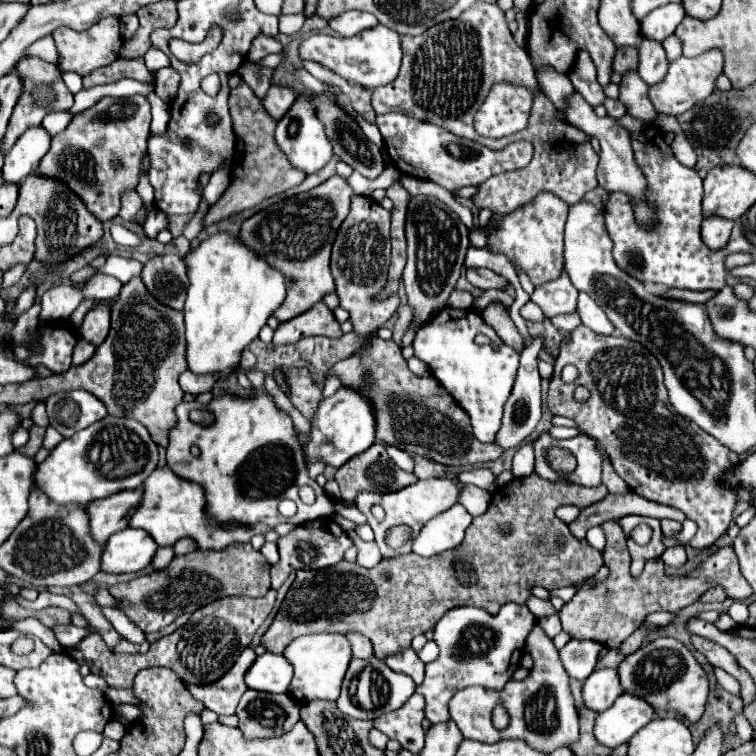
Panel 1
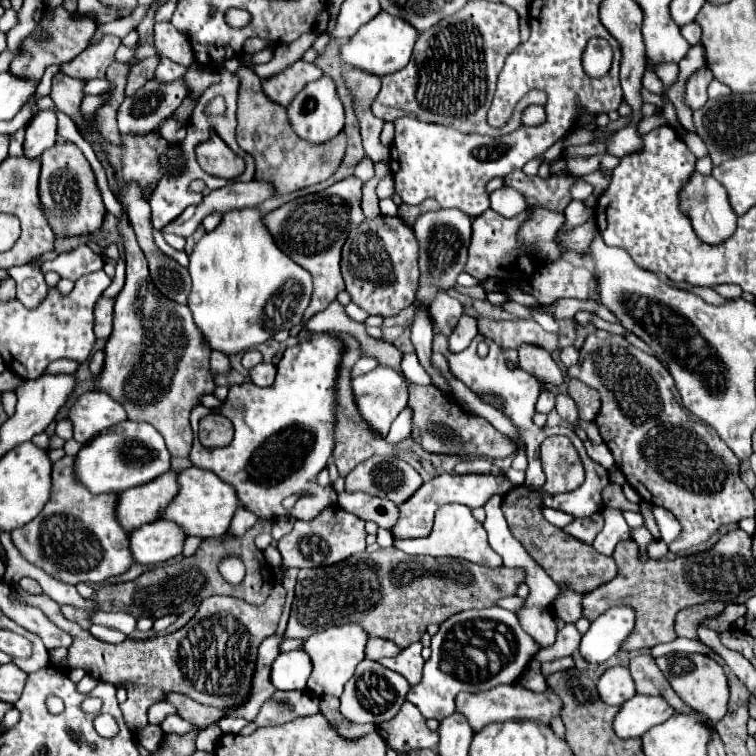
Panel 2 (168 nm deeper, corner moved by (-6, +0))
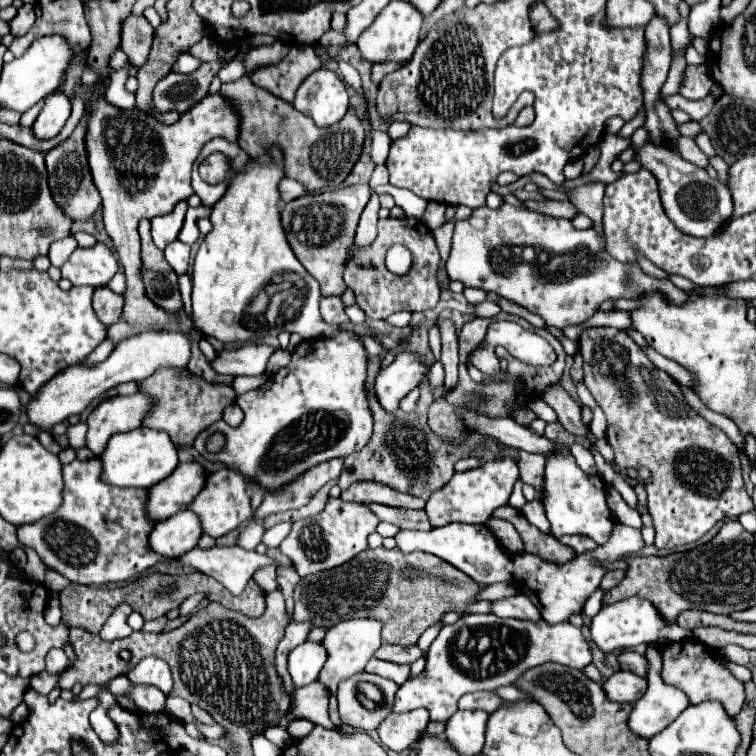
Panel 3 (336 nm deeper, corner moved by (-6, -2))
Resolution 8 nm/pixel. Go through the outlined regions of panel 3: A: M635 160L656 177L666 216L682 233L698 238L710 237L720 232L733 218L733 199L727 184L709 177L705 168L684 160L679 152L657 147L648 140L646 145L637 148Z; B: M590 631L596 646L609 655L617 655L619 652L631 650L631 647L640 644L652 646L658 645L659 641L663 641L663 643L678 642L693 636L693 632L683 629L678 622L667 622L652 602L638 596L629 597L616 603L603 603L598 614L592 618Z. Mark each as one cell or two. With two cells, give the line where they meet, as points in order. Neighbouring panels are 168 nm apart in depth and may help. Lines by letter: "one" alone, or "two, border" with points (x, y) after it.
A: one
B: one

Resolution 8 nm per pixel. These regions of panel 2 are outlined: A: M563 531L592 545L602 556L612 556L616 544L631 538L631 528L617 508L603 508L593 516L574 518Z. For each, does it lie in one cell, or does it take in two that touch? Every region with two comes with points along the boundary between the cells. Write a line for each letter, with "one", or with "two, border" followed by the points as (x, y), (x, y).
A: two, border (602, 511), (603, 525), (591, 544)

